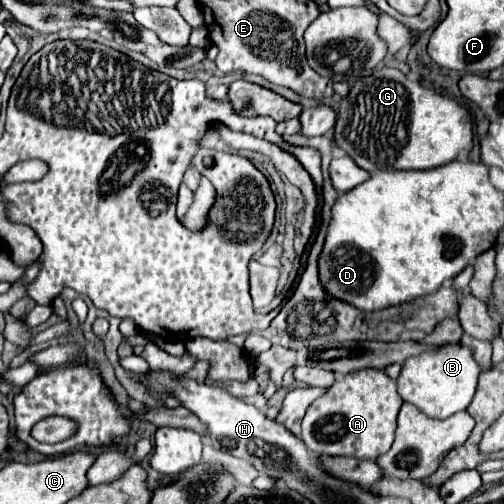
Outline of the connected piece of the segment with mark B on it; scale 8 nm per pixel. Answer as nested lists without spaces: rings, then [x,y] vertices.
[[[455,342],[407,358],[395,382],[397,382],[399,396],[405,402],[415,404],[429,418],[447,418],[469,406],[477,388],[479,374],[481,374],[481,366],[473,358],[473,350],[463,342]]]

